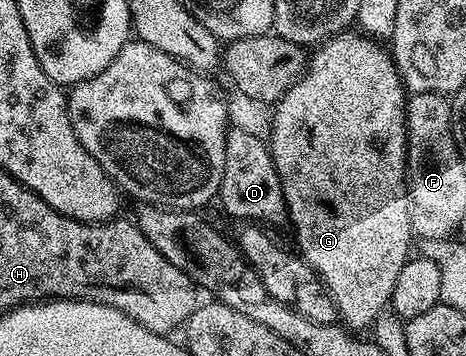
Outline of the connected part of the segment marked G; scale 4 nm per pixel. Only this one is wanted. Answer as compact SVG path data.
M344 32L328 38L310 55L306 73L299 79L285 96L274 103L275 115L271 118L271 138L269 149L271 159L279 173L283 185L283 198L287 202L289 222L295 225L295 242L299 245L297 254L313 268L313 272L323 281L323 287L330 294L338 321L348 331L361 332L374 327L377 316L388 309L393 296L393 284L397 284L397 275L407 263L407 253L411 242L411 217L407 211L407 184L405 181L405 163L407 161L407 100L408 93L403 89L403 81L395 67L395 59L386 45L367 37L362 32Z

